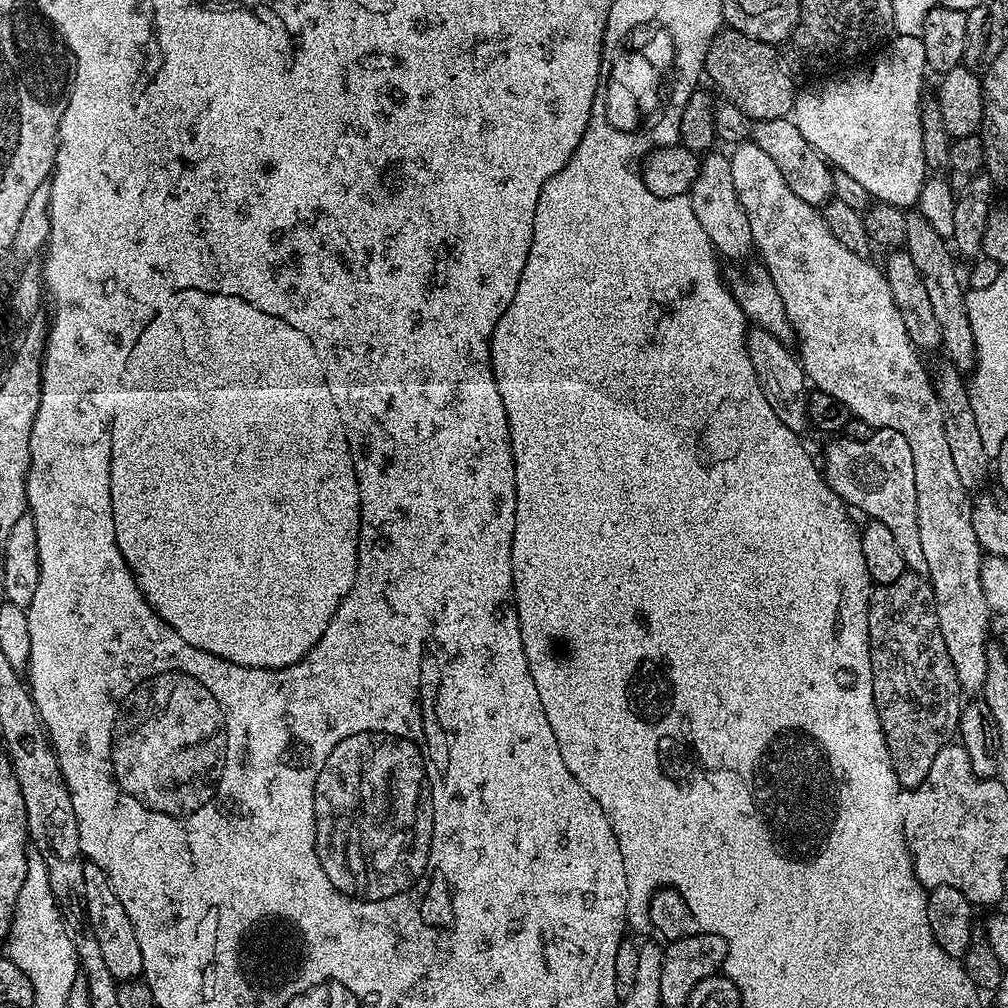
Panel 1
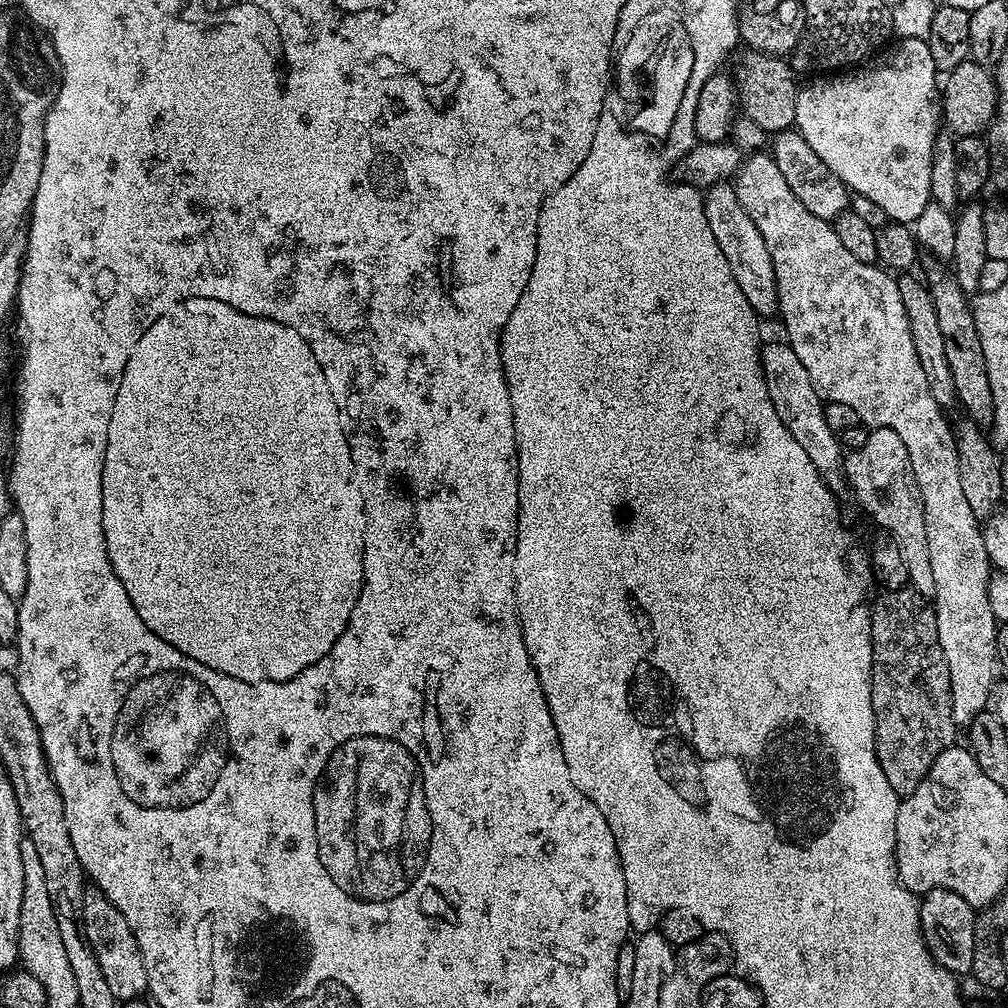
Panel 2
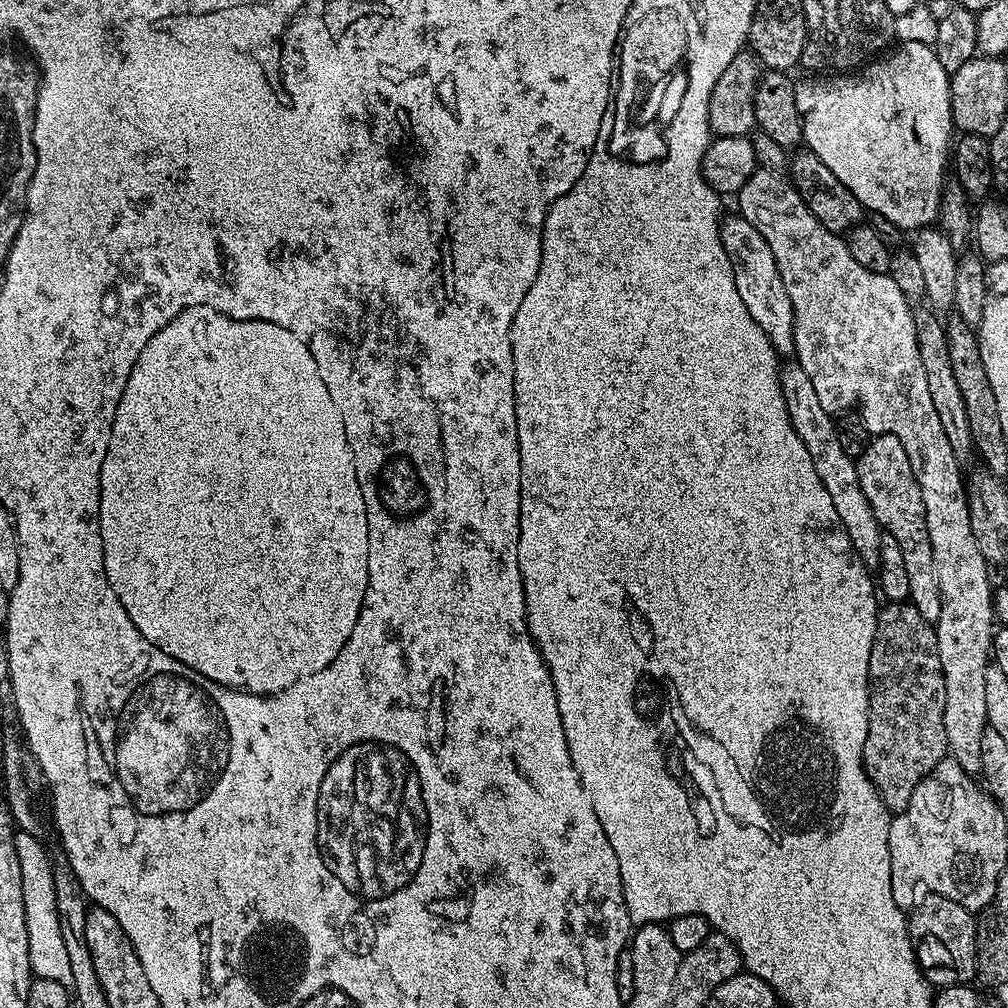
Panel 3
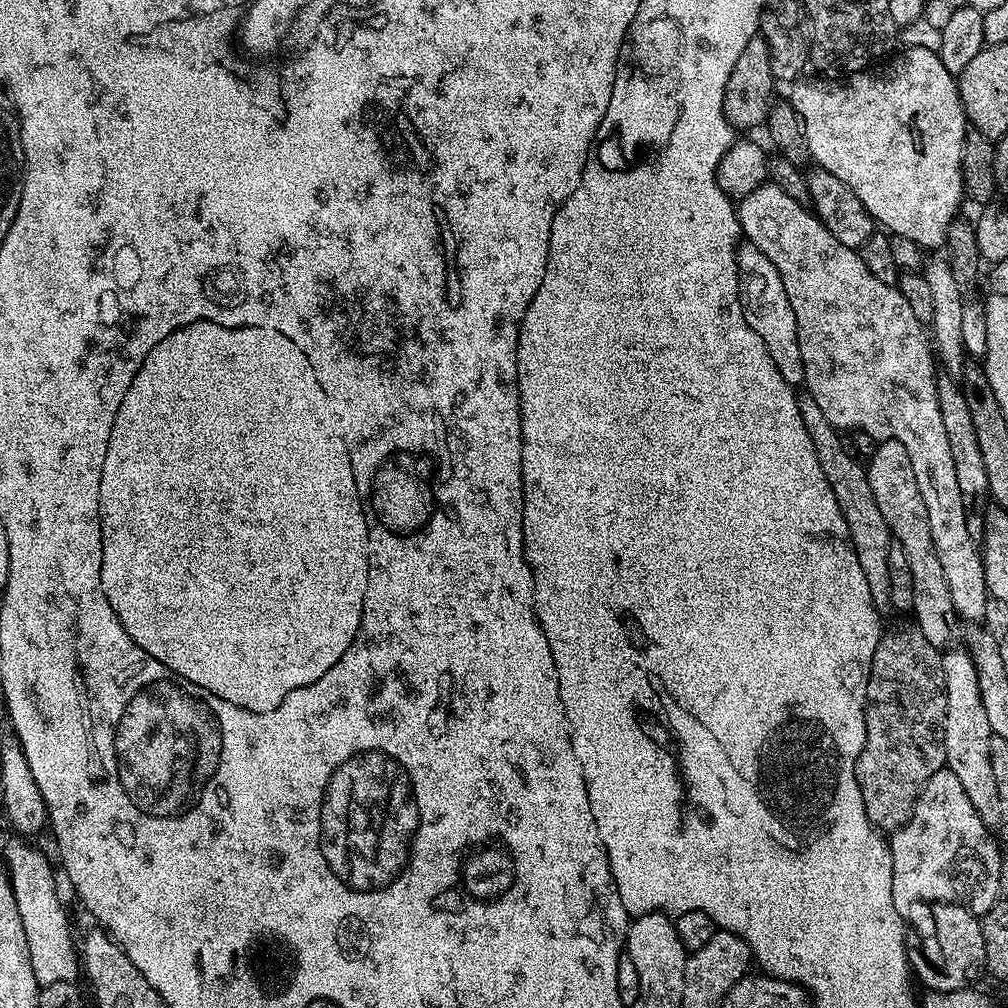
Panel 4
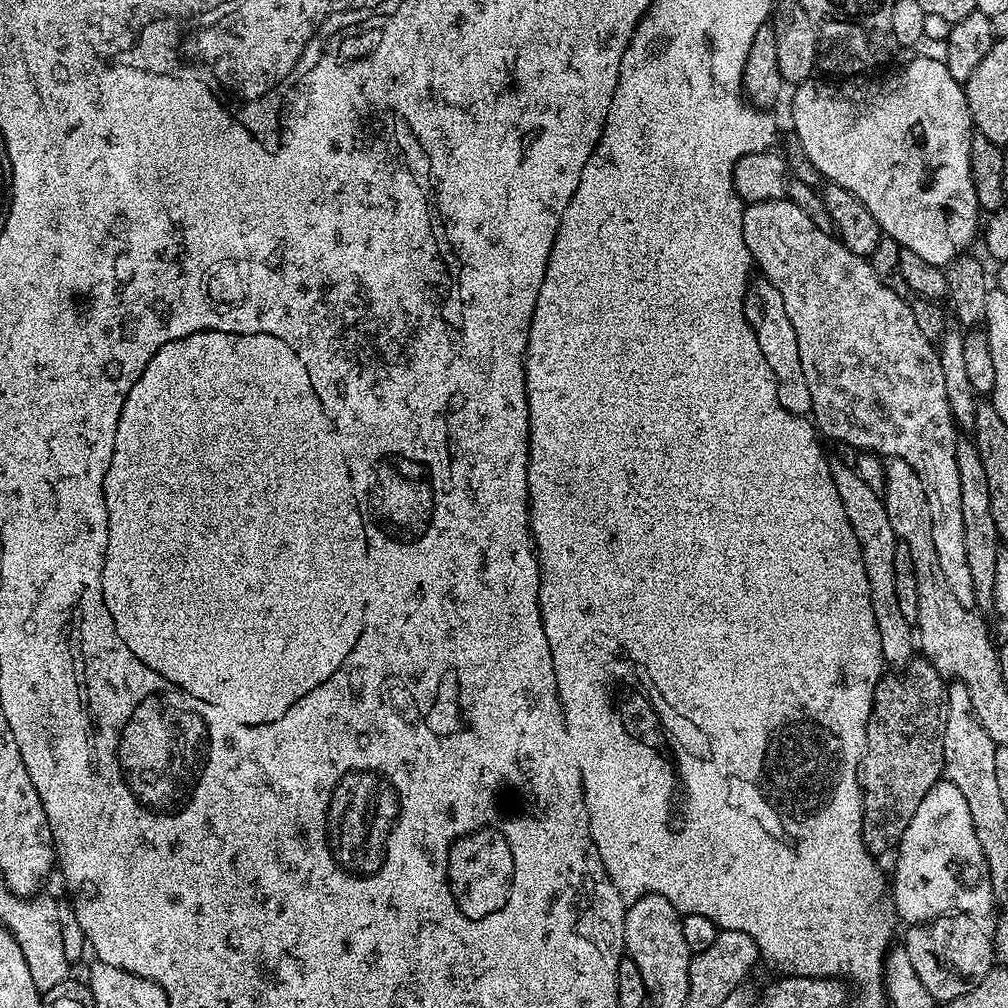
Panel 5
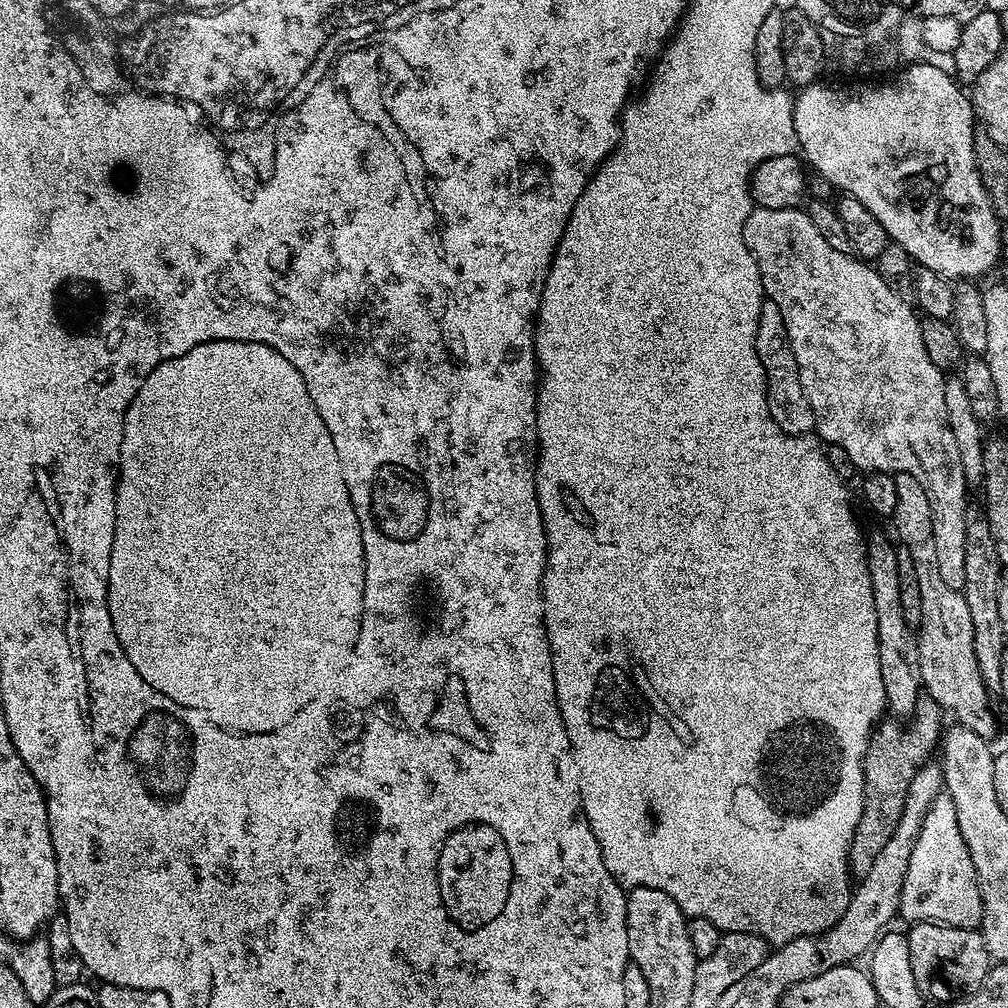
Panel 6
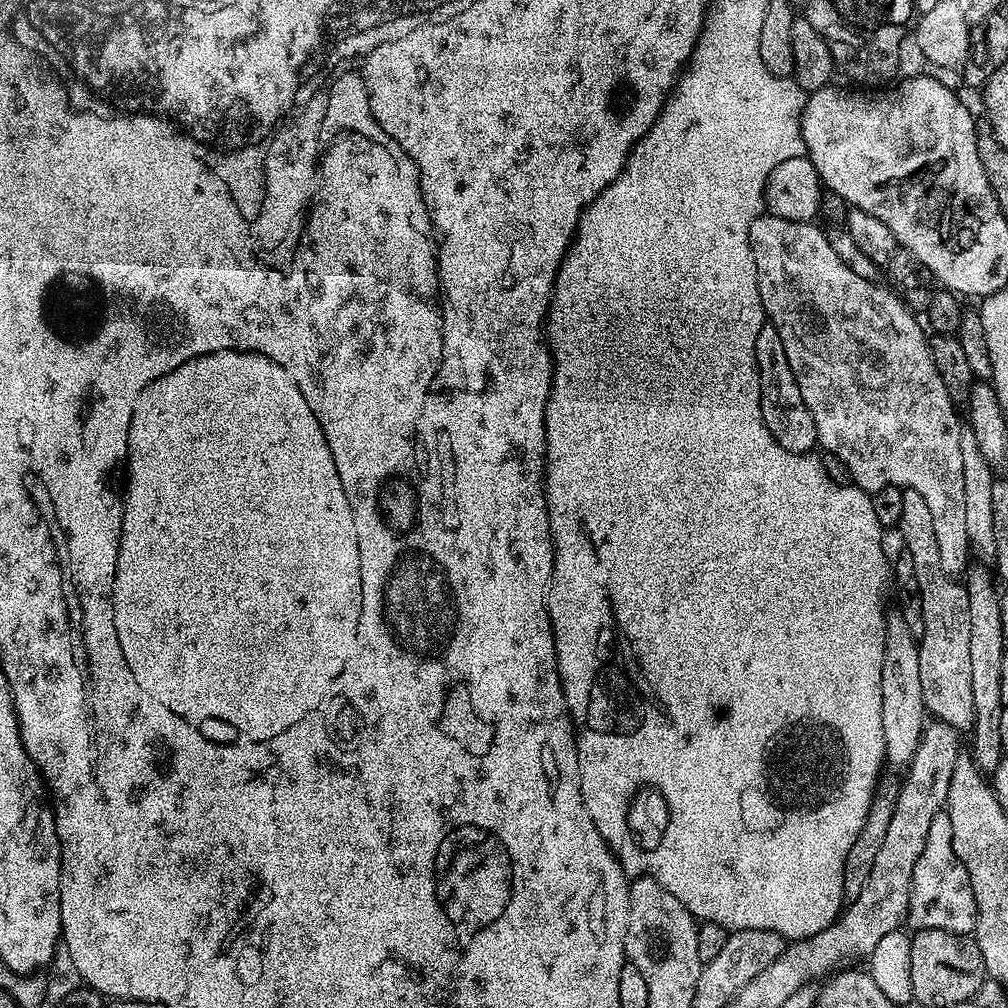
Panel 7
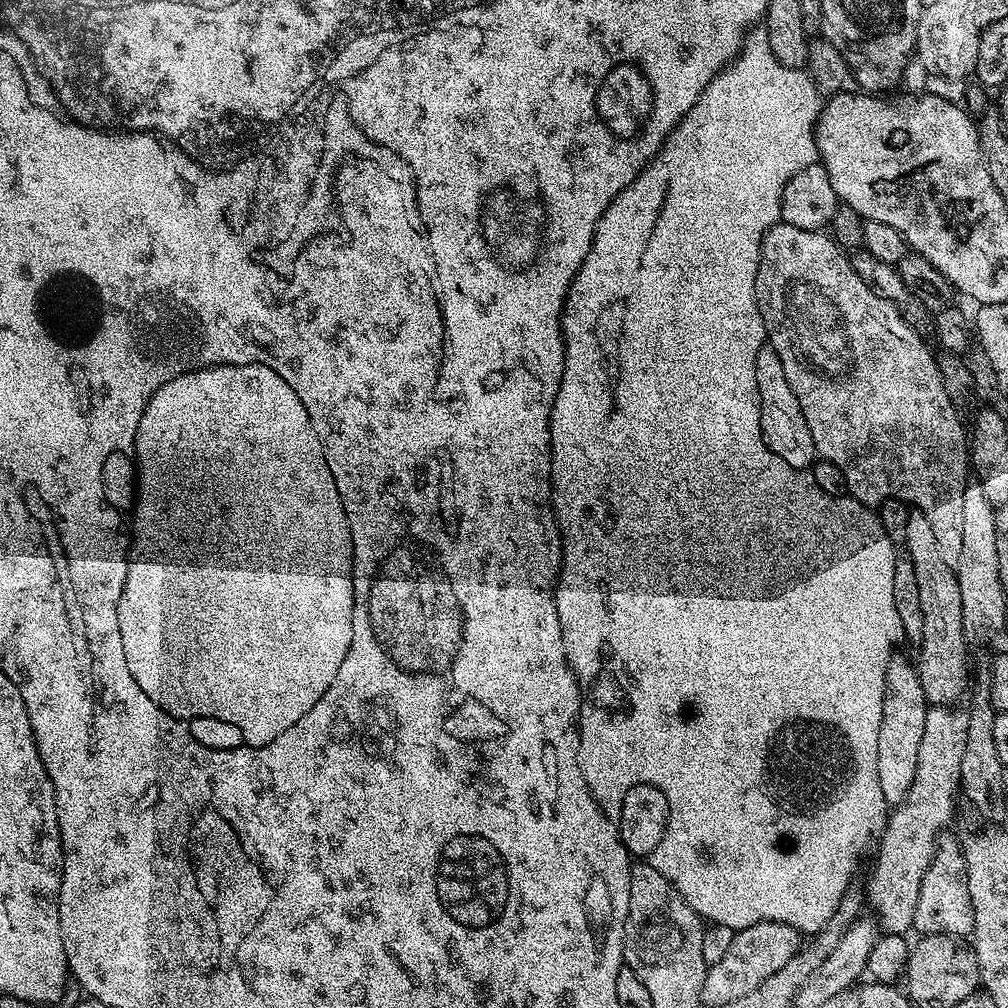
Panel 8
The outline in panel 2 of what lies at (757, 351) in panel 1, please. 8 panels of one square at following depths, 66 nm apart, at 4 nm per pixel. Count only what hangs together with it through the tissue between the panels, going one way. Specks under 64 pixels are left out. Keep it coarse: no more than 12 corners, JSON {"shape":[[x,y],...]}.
{"shape":[[792,345],[760,350],[778,418],[837,498],[846,451]]}

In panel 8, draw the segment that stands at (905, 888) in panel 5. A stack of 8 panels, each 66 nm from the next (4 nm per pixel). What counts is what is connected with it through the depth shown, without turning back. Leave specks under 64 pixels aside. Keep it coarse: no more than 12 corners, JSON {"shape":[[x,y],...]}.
{"shape":[[941,835],[912,928],[967,937],[974,906],[959,839]]}

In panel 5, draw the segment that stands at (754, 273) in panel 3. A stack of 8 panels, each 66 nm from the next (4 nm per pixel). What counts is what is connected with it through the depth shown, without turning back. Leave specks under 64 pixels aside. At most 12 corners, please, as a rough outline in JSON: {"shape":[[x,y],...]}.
{"shape":[[749,283],[744,313],[755,330],[779,404],[807,415],[810,390],[782,294]]}

